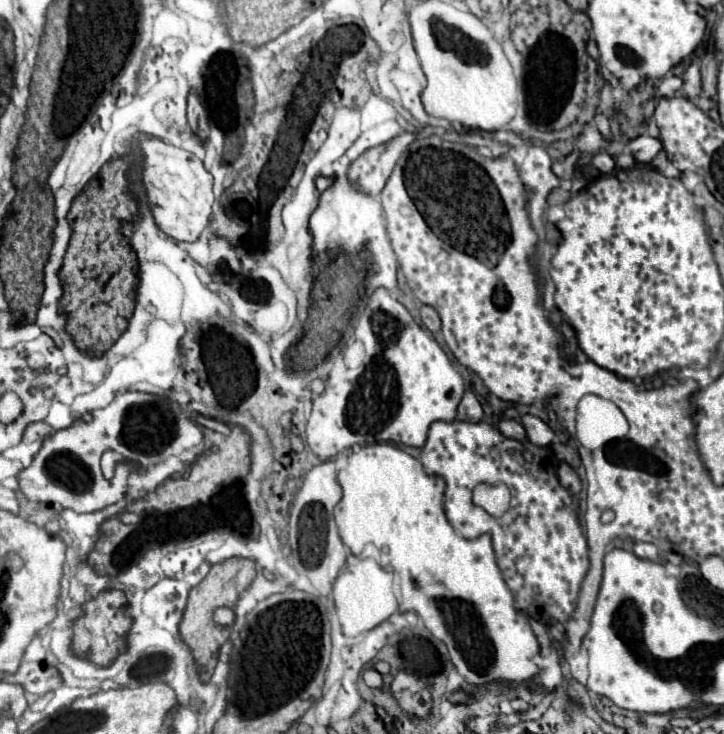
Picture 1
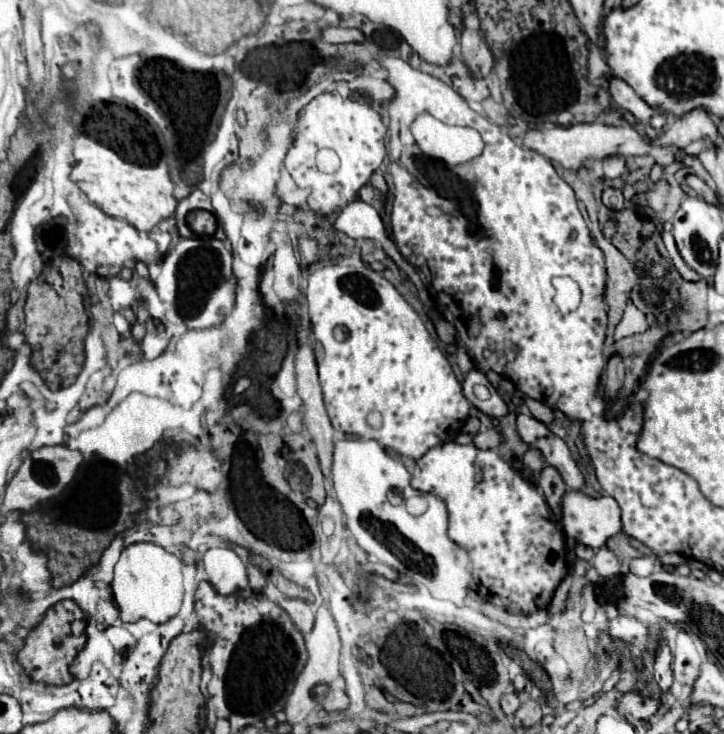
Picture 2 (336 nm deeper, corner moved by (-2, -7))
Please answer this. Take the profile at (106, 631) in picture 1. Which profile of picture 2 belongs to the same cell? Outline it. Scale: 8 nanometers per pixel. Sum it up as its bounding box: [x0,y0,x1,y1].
[18,600,88,684]

